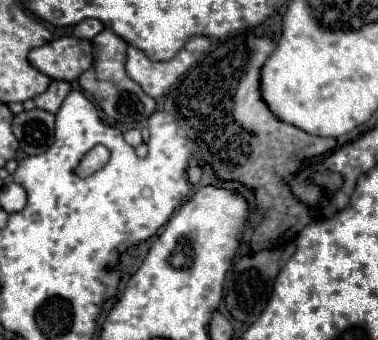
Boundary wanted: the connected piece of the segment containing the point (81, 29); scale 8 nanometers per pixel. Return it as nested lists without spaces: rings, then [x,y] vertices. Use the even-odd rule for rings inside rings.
[[[84,19],[84,21],[80,21],[80,23],[74,27],[72,35],[78,37],[78,39],[92,39],[92,37],[96,37],[102,29],[104,29],[104,25],[102,25],[100,21],[96,21],[96,19]]]

